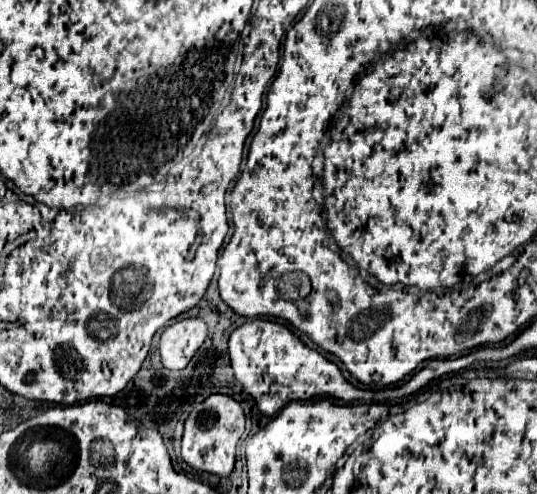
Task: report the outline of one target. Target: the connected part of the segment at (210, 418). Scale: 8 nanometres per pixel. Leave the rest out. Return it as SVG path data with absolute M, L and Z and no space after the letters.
M210 395L204 403L188 415L184 423L182 437L182 459L196 471L206 471L212 475L230 475L234 469L236 443L244 433L244 411L228 395Z

